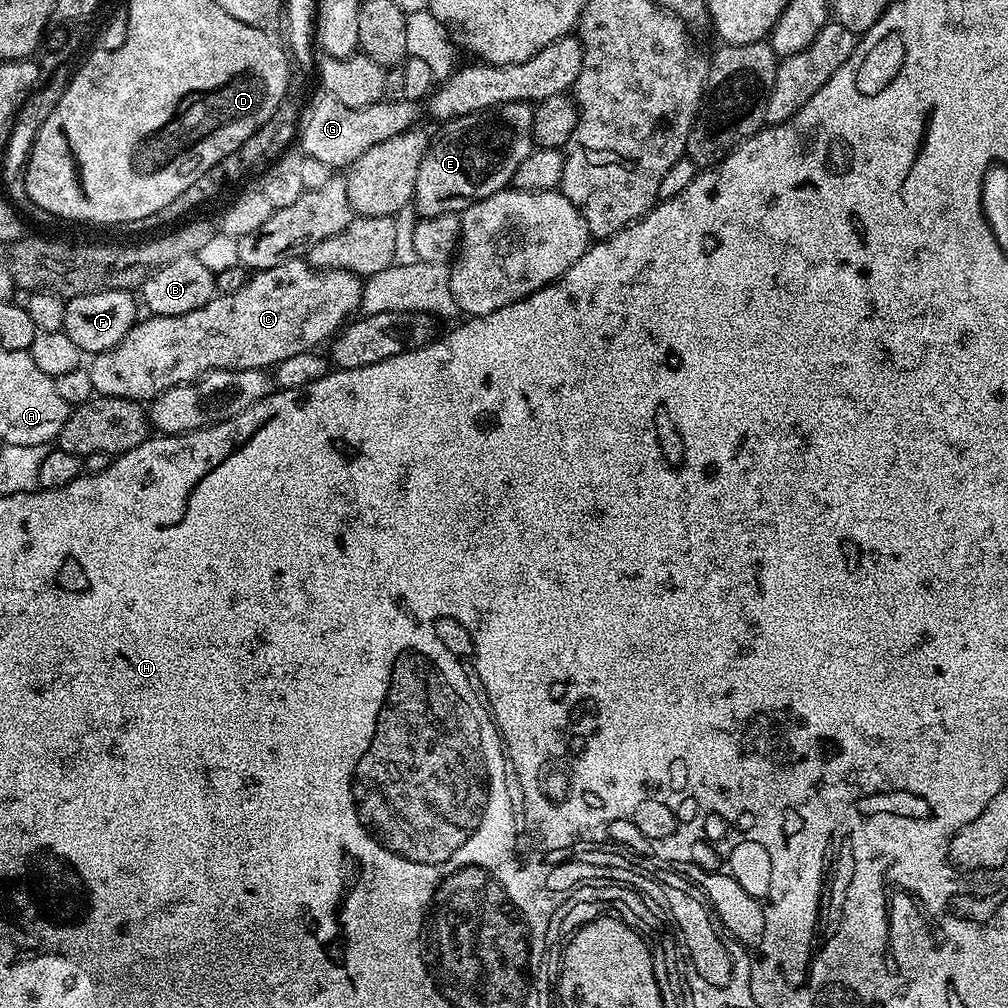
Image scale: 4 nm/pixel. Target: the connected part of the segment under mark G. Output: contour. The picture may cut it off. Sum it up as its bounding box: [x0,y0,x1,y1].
[298,94,420,170]

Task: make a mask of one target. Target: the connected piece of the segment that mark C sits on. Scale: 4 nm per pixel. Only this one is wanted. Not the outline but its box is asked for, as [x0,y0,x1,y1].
[87,259,364,402]

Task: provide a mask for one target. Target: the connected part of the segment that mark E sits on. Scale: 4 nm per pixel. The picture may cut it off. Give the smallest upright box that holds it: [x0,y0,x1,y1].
[414,102,534,217]

